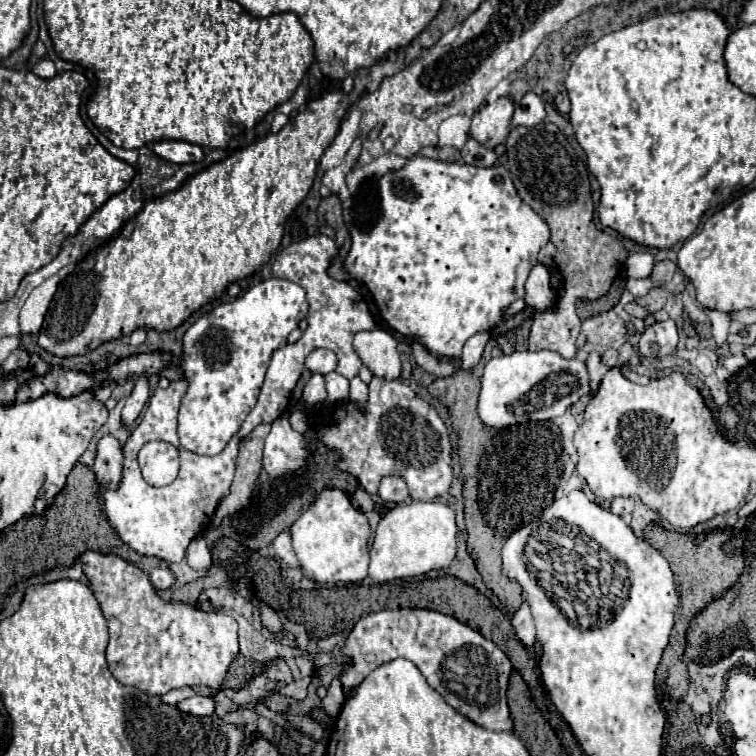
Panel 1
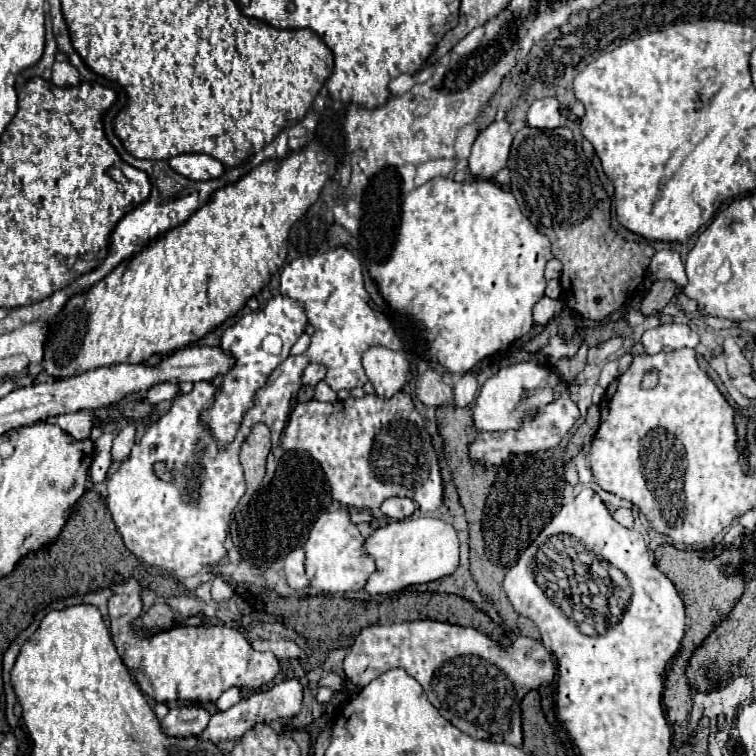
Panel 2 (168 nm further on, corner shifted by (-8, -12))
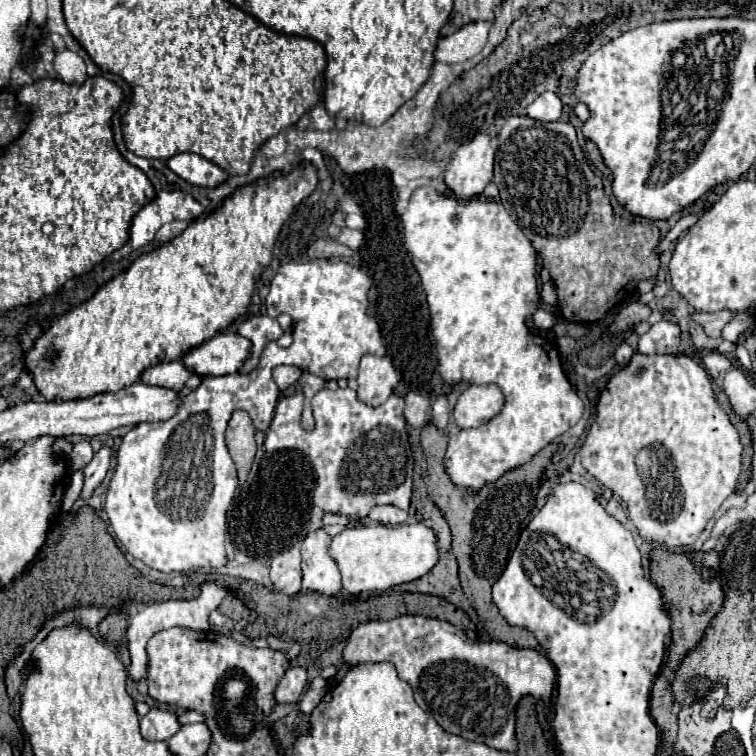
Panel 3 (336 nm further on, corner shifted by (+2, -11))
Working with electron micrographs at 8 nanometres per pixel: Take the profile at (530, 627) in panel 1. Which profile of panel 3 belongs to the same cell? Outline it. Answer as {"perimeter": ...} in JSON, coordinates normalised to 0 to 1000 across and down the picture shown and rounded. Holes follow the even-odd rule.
{"perimeter":[[[557,813],[475,827],[464,837],[454,869],[462,882],[496,874],[520,877],[528,898],[544,906],[552,933],[591,970],[671,996],[684,993],[681,935],[687,925],[694,919],[724,925],[731,919],[737,901],[729,874],[708,858],[684,858],[657,848],[623,851],[607,829]]]}

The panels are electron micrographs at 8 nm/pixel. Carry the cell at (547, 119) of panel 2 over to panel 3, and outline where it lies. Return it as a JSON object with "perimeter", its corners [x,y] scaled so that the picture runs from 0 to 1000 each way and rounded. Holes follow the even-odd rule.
{"perimeter":[[[721,120],[697,142],[697,152],[710,160],[737,160],[745,152],[745,136],[737,123]]]}

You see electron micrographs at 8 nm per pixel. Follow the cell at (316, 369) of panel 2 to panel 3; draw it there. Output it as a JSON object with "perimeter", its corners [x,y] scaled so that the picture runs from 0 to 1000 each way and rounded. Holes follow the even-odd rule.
{"perimeter":[[[369,483],[361,488],[361,504],[366,507],[369,515],[380,515],[398,499],[398,488],[388,483]]]}

